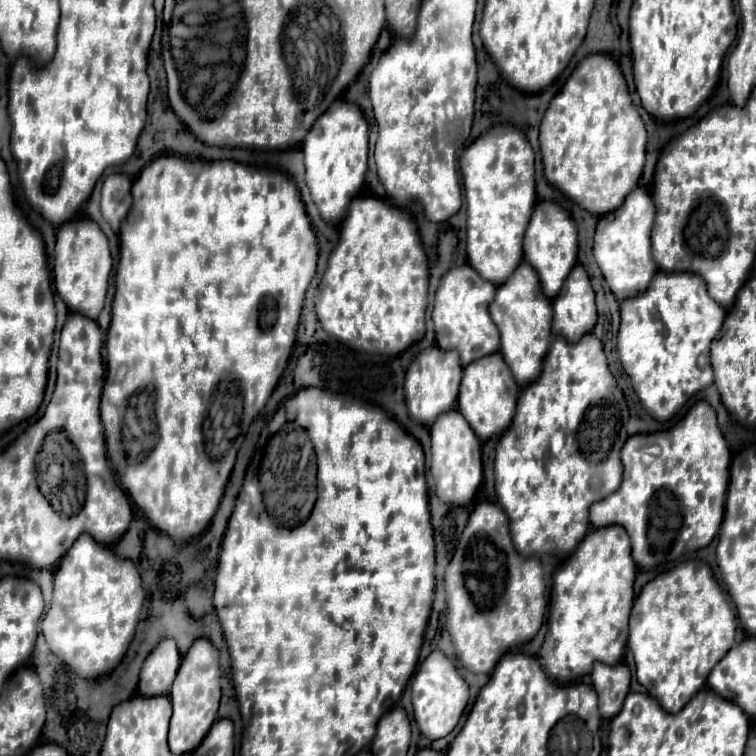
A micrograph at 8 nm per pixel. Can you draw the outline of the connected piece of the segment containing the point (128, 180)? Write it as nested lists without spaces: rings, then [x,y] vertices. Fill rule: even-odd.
[[[111,174],[105,178],[101,188],[101,212],[113,232],[119,232],[121,220],[131,208],[131,186],[133,178],[127,174]]]

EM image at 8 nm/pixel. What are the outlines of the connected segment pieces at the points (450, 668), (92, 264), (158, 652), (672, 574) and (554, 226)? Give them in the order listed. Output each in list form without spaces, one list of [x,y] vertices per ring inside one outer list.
[[[441,652],[429,654],[419,666],[413,682],[411,682],[411,702],[415,712],[415,722],[421,734],[429,740],[445,738],[461,720],[461,714],[469,700],[469,686],[459,676],[455,664]]]
[[[79,218],[59,228],[53,258],[53,280],[57,294],[71,312],[83,314],[95,322],[99,320],[99,314],[105,306],[111,268],[113,260],[107,238],[95,222],[91,222],[89,218]]]
[[[165,638],[165,642],[159,642],[155,650],[147,656],[143,668],[141,668],[141,680],[139,680],[139,694],[143,698],[153,696],[167,696],[171,692],[171,684],[177,676],[181,664],[181,654],[171,638]]]
[[[691,560],[645,584],[633,606],[631,616],[633,618],[629,620],[627,646],[635,656],[637,680],[641,686],[647,688],[649,696],[653,696],[665,712],[677,714],[705,686],[705,680],[713,666],[735,644],[735,612],[729,600],[725,598],[721,586],[715,582],[711,568],[705,562]]]
[[[539,202],[529,222],[529,230],[525,232],[523,250],[525,250],[523,260],[529,266],[533,266],[533,270],[537,270],[545,296],[553,300],[577,262],[577,228],[573,218],[555,202]]]

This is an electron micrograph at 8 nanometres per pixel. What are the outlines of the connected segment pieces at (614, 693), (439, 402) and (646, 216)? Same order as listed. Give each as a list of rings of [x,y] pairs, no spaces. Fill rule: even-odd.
[[[597,662],[597,666],[591,672],[591,680],[593,680],[593,688],[599,696],[601,718],[609,720],[609,718],[617,716],[621,712],[625,696],[629,694],[629,682],[631,682],[629,668],[625,664],[601,666]]]
[[[437,346],[423,350],[409,366],[405,374],[405,402],[407,402],[407,412],[409,418],[421,426],[431,426],[443,412],[453,410],[457,404],[457,394],[459,394],[459,384],[461,384],[461,362],[459,354],[455,350],[439,350]]]
[[[643,188],[633,190],[625,198],[621,210],[615,210],[613,214],[599,218],[597,232],[593,238],[593,256],[617,302],[643,294],[657,272],[657,266],[653,266],[651,258],[653,222],[655,222],[655,206]]]

